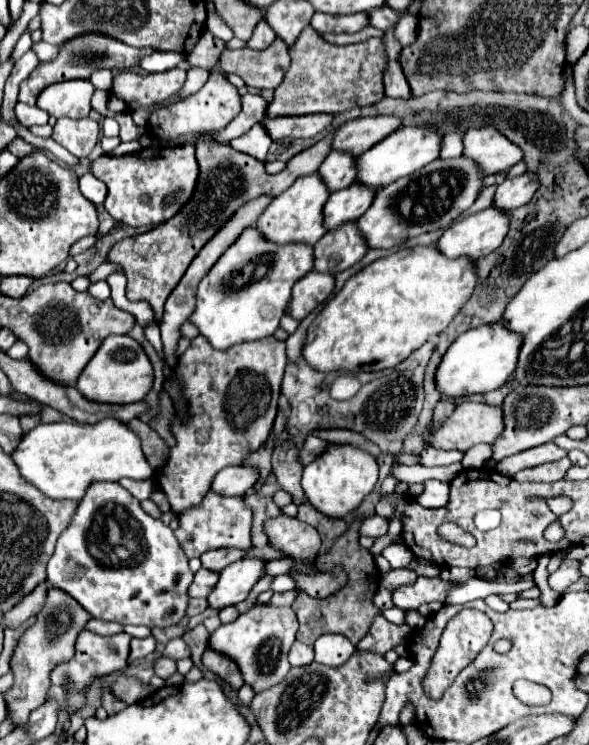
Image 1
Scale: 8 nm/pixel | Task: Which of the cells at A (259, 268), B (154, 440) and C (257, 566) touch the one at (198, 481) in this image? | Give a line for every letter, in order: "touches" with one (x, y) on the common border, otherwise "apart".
A: touches (232, 345)
B: touches (165, 460)
C: apart

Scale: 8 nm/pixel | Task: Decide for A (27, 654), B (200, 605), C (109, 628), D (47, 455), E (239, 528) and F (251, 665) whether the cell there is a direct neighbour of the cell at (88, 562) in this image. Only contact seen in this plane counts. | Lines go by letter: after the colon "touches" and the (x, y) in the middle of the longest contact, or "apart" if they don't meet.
A: touches (72, 598)
B: touches (186, 607)
C: touches (108, 620)
D: touches (97, 480)
E: touches (180, 545)
F: apart

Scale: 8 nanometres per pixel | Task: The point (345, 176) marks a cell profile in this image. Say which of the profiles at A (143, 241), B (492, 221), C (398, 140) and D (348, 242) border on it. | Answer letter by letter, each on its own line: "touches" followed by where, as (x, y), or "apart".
A: touches (322, 161)
B: apart
C: touches (355, 169)
D: apart

